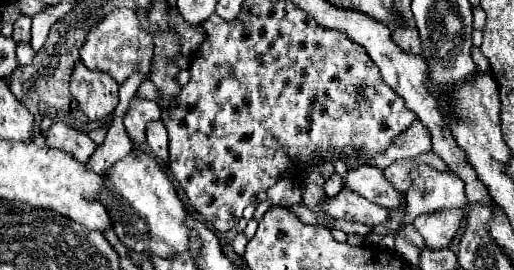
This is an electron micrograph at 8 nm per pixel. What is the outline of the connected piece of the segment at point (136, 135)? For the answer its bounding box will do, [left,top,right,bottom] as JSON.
[124,96,162,144]

